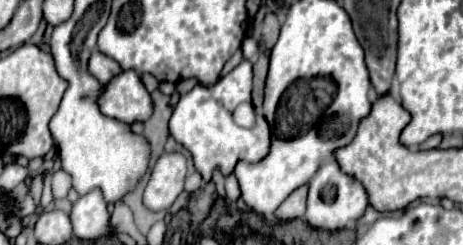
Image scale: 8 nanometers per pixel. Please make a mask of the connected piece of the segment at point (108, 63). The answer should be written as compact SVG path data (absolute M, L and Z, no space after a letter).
M94 51L94 53L90 55L90 59L88 59L88 71L90 71L90 75L96 77L100 83L106 83L106 81L110 81L110 77L118 75L122 69L120 69L120 65L118 65L114 59L106 57L106 55L100 53L100 51Z

